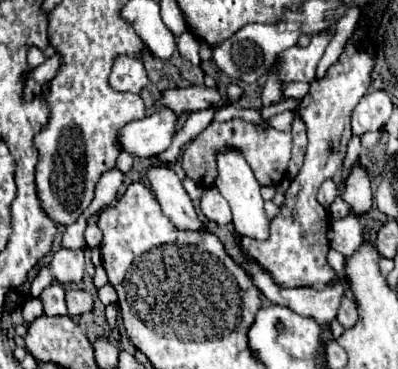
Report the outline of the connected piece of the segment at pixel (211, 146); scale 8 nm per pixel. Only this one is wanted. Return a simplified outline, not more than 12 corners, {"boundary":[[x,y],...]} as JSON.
{"boundary":[[242,119],[212,121],[182,149],[200,187],[216,181],[216,149],[238,147],[260,185],[288,169],[292,133]]}

